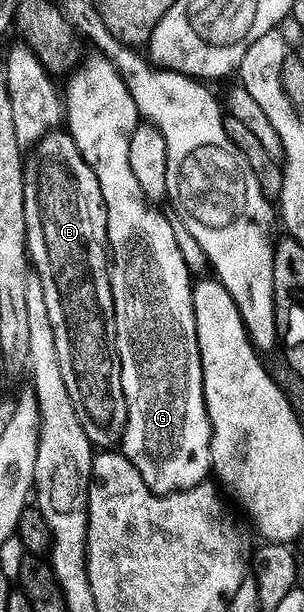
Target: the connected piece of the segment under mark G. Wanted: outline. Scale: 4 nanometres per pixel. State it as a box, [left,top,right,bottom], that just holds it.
[63,55,211,493]

